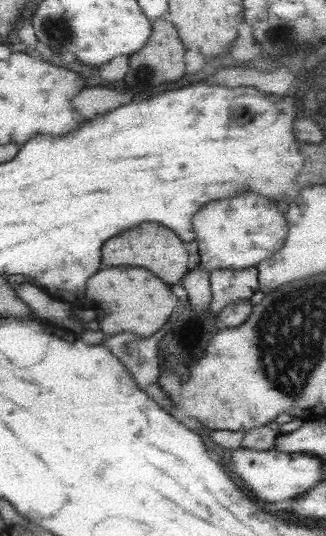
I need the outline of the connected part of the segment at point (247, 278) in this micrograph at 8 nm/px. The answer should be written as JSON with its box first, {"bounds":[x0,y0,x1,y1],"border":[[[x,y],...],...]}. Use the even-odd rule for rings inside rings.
{"bounds":[211,267,261,314],"border":[[[257,267],[244,270],[218,269],[211,272],[213,301],[211,310],[220,314],[225,308],[241,300],[250,300],[261,291]]]}

